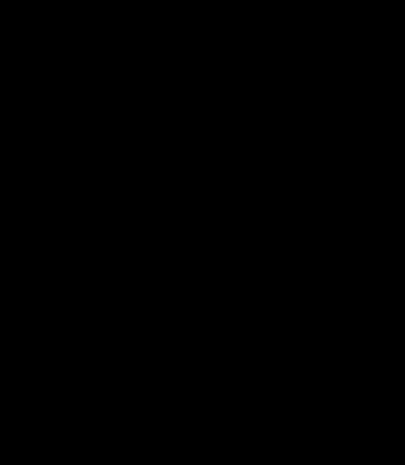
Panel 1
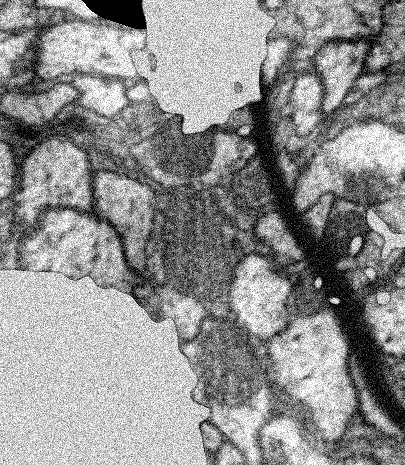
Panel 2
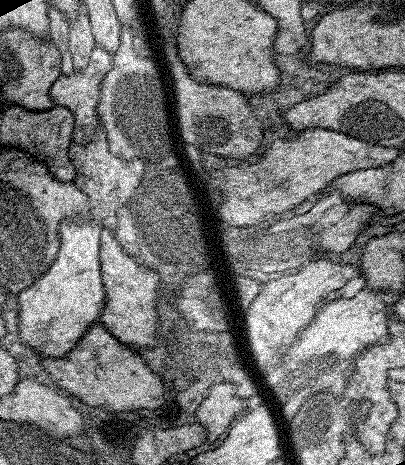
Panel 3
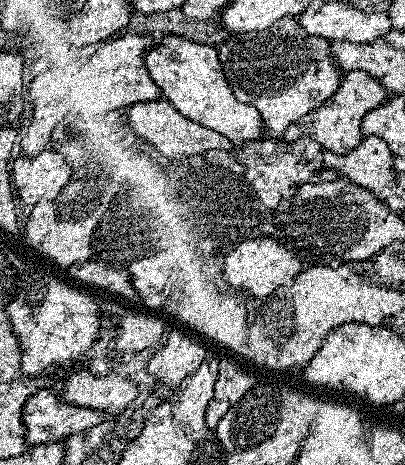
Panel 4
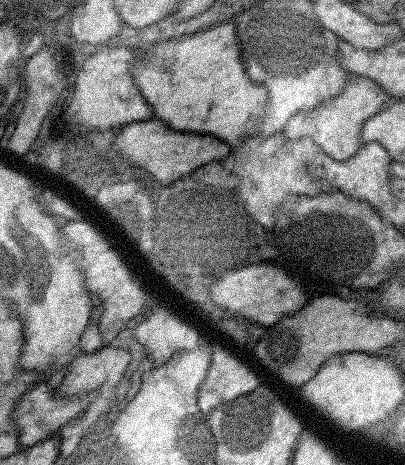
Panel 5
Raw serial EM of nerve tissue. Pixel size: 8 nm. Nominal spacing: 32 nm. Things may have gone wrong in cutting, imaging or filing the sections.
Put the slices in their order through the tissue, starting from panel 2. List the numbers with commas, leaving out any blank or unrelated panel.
2, 4, 5, 3

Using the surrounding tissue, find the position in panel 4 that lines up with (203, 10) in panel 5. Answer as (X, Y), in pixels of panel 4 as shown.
(195, 22)

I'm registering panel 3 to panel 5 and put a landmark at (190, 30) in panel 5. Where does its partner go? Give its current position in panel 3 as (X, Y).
(15, 321)

